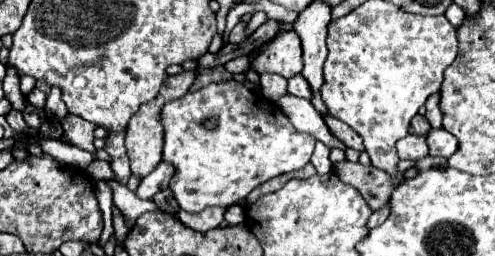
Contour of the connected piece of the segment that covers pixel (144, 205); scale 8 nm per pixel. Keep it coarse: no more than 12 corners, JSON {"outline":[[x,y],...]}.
{"outline":[[115,180],[106,183],[114,191],[114,205],[126,221],[158,209],[154,201],[138,199]]}

